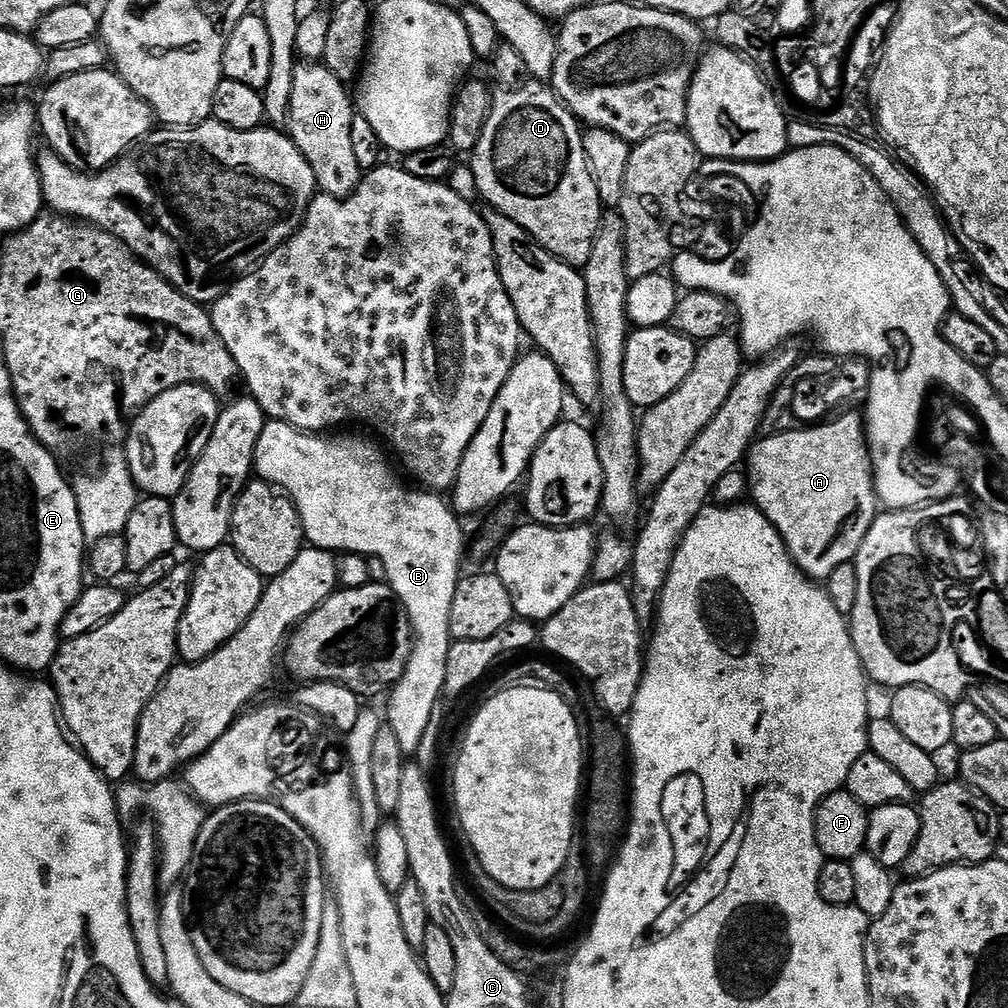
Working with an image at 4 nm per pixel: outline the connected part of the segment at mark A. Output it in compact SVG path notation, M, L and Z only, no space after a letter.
M856 412L831 420L757 439L746 457L751 503L778 530L792 561L813 582L826 582L838 566L855 561L878 515L865 421Z

